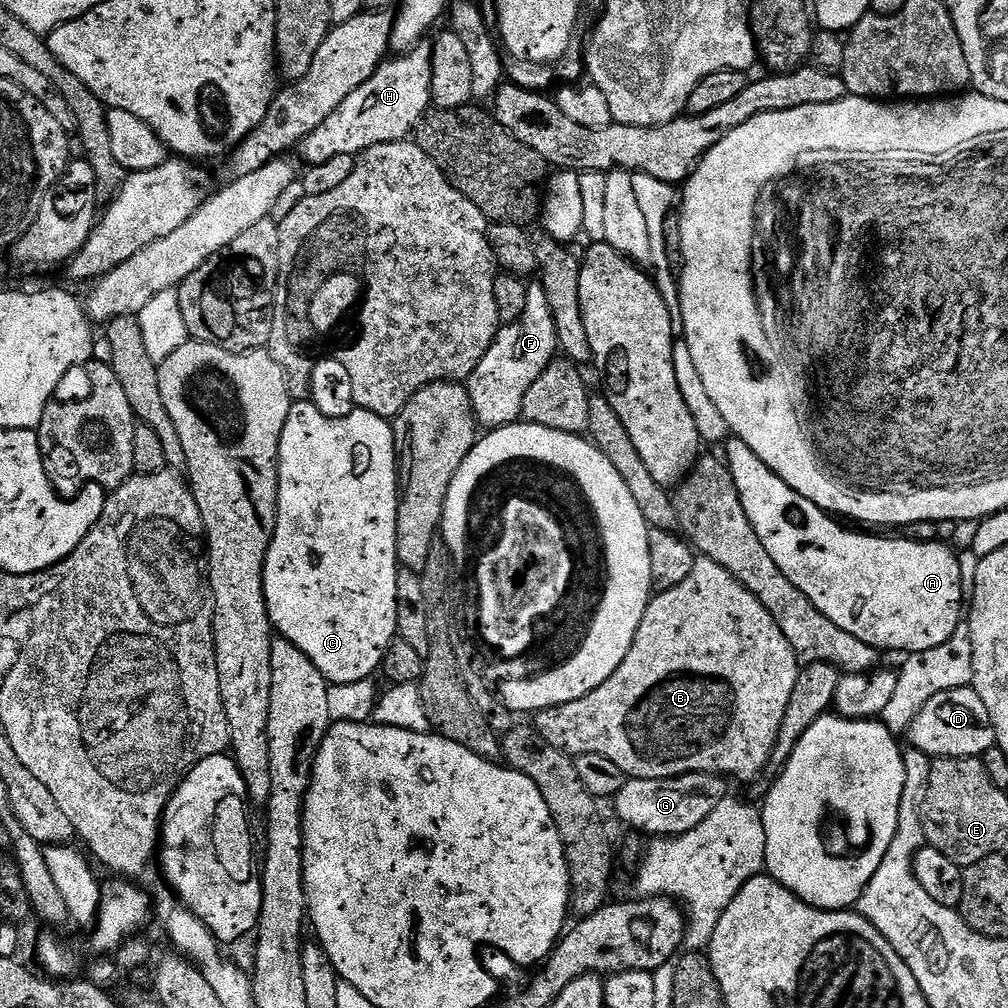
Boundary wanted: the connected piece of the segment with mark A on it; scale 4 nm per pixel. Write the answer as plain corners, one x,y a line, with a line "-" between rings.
732,438
727,441
726,445
728,447
728,469
732,472
734,482
740,491
740,501
746,510
746,516
750,518
750,524
754,526
762,546
766,546
766,554
770,554
770,558
774,558
778,570
782,570
782,574
786,574
786,578
790,578
790,582
794,582
794,586
798,586
798,590
802,590
802,594
806,594
806,598
810,598
810,602
814,602
814,606
818,606
818,610
822,614
826,614
826,618
830,618
830,622
834,622
834,626
838,626
838,630
846,630
846,634
854,634
854,638
862,638
862,642
866,642
871,648
877,650
889,648
892,652
904,652
903,654
934,650
934,646
942,646
942,642
946,642
946,638
950,638
950,634
954,634
954,630
962,622
962,613
966,608
966,576
960,573
960,560
951,552
952,548
947,543
933,542
931,539
887,540
884,536
867,536
864,532
851,532
850,529
843,528
839,524
839,522
841,523
839,519
833,518
817,504
802,498
802,494
798,494
790,486
786,486
786,482
782,482
782,478
778,478
778,474
770,471
766,462
762,462
762,458
758,458
758,454
754,454
754,450
750,450
750,446
746,446
746,442

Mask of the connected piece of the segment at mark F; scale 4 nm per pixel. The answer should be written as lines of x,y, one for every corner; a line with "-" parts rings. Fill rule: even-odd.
539,282
529,283
526,310
522,312
522,318
501,327
496,341
492,343
490,350
486,350
482,362
478,362
474,374
466,381
477,421
488,430
517,423
523,417
530,386
534,386
534,382
538,382
540,375
557,359
559,347
554,314
550,314
546,290

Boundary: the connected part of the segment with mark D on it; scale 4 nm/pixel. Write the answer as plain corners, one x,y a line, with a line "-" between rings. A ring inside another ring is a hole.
970,686
934,694
934,698
926,702
922,714
918,714
912,723
910,739
915,751
924,752
929,758
949,760
980,758
986,750
996,747
994,722
990,722
990,713
986,711
982,698
978,698

